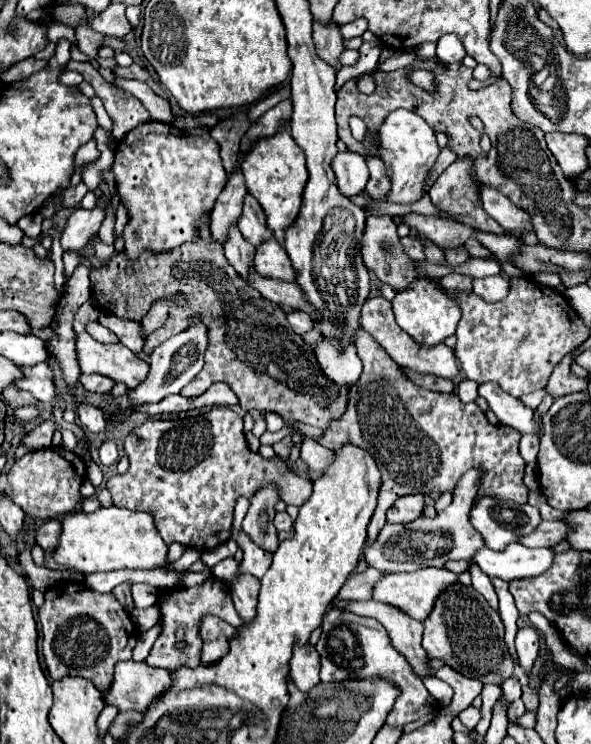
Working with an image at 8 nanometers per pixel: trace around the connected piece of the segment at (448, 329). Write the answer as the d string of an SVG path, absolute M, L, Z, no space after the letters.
M416 280L410 284L410 288L396 294L396 298L392 300L392 306L394 306L394 316L398 326L404 332L408 332L414 342L426 348L442 344L448 336L452 336L460 320L460 308L432 282L424 282L424 280Z

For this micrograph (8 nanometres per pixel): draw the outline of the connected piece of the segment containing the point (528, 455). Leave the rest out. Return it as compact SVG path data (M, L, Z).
M531 434L521 435L519 453L526 463L536 460L539 451L539 437Z

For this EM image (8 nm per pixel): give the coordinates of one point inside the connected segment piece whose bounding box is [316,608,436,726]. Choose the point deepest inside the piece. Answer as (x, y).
(351, 646)

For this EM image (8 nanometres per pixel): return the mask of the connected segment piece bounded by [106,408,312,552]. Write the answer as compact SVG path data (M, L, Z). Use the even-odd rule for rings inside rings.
M212 408L208 412L200 412L200 414L184 416L176 420L148 418L142 426L134 428L126 436L124 452L130 458L128 472L122 476L116 474L106 482L106 488L112 494L114 506L152 514L156 522L156 530L160 532L166 544L180 542L186 548L194 548L200 552L214 550L216 546L224 544L232 536L232 514L240 496L252 498L254 492L258 492L262 486L276 482L276 486L280 486L282 502L302 506L308 500L310 488L312 488L312 482L306 476L300 476L300 480L286 482L288 468L280 458L266 460L260 454L252 452L244 438L242 416L232 408Z

